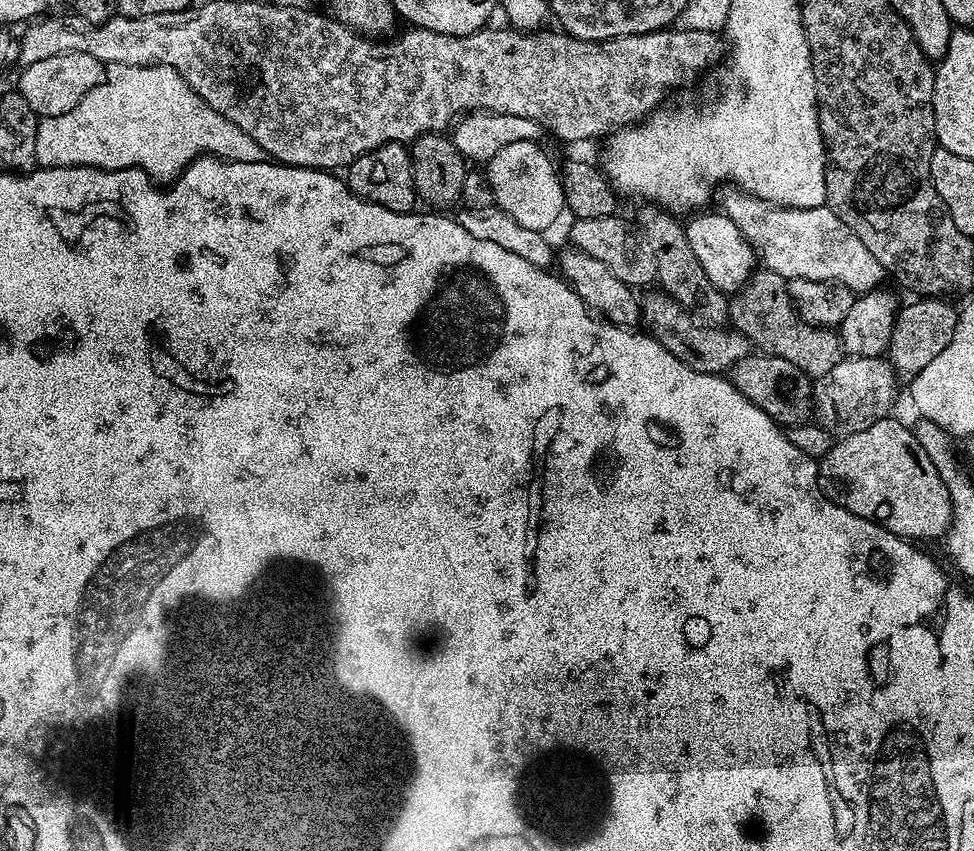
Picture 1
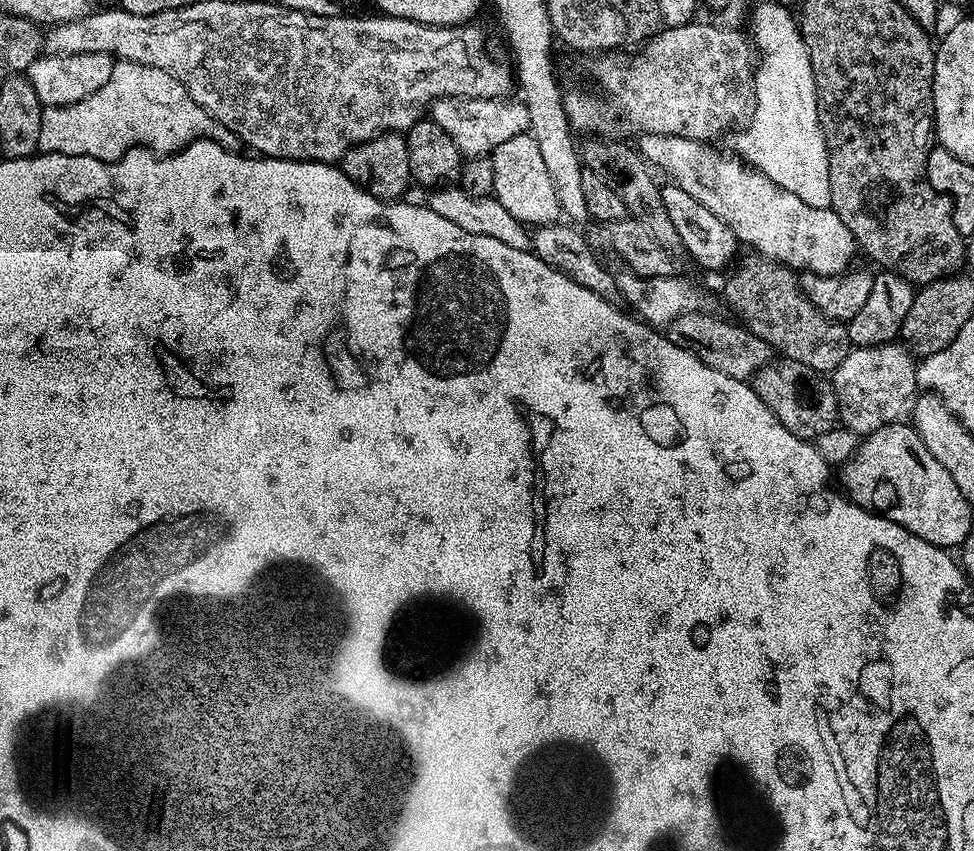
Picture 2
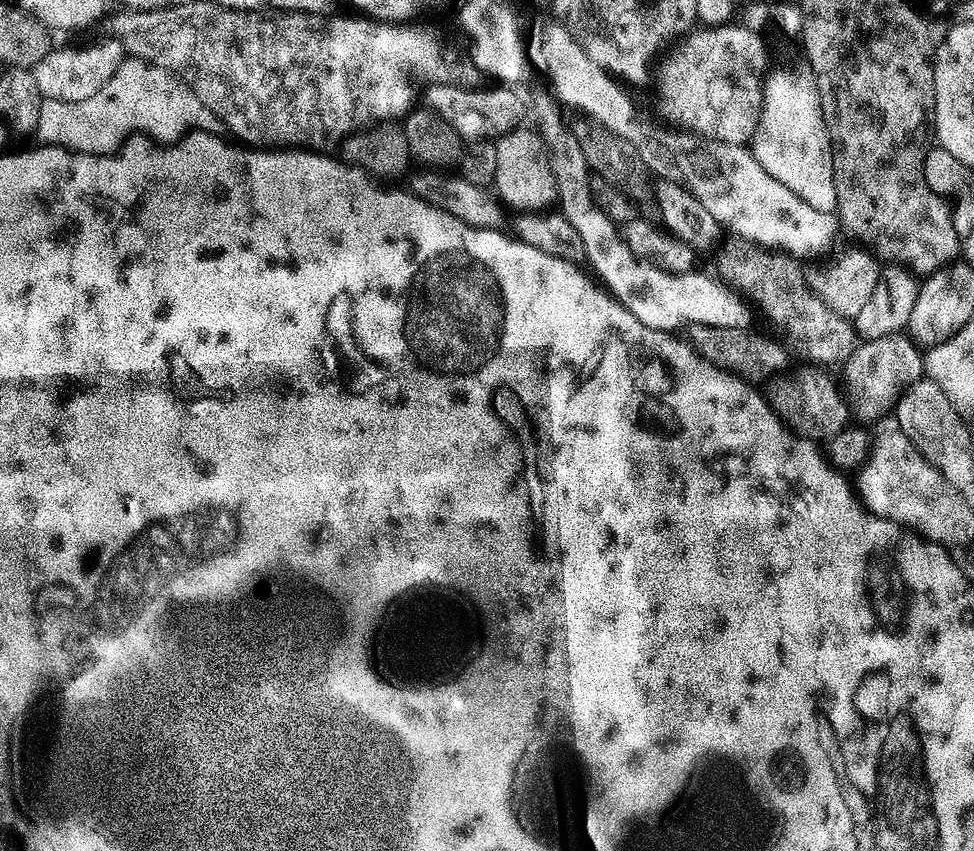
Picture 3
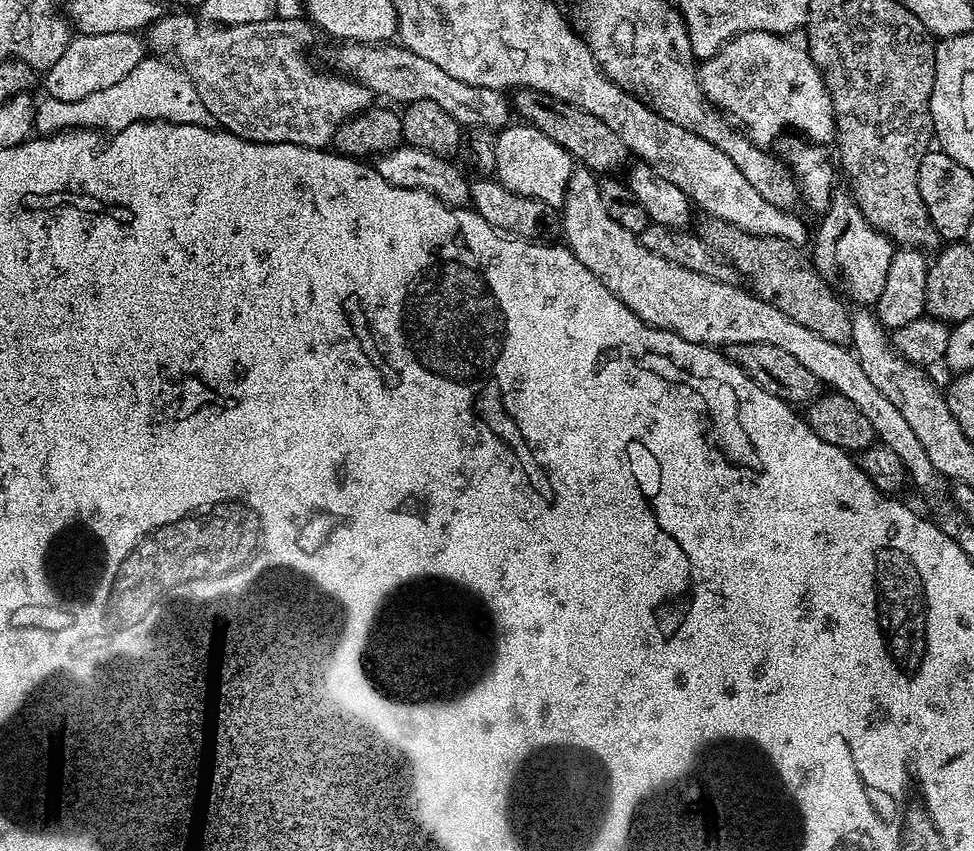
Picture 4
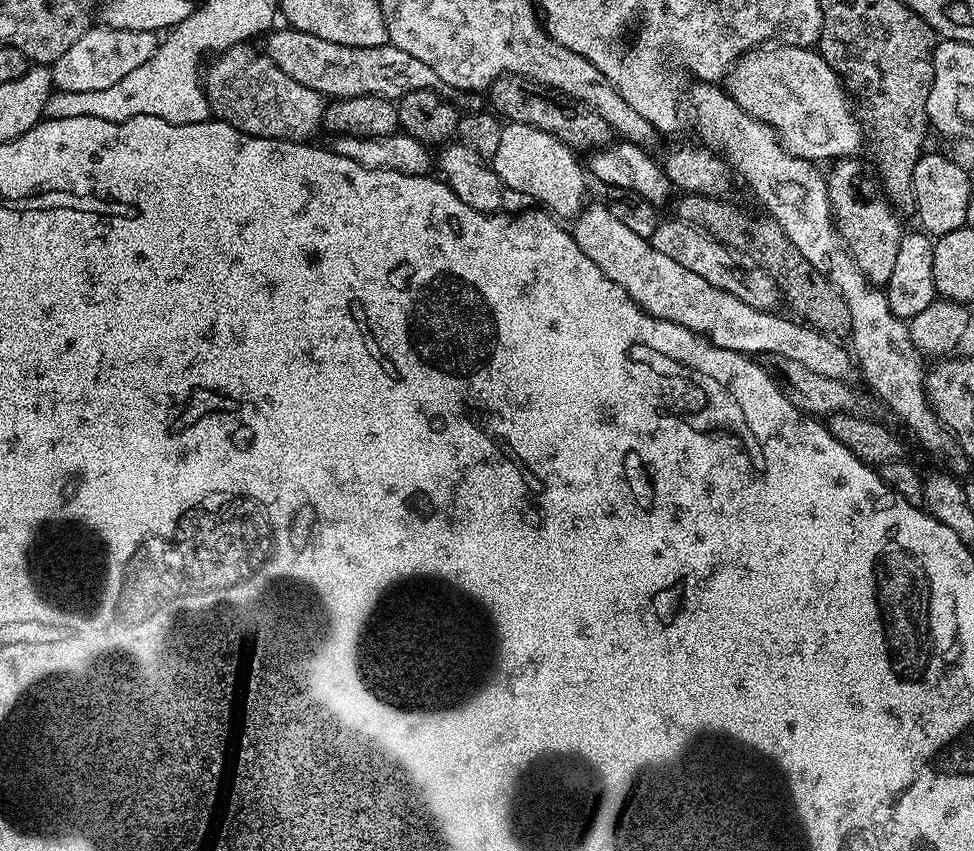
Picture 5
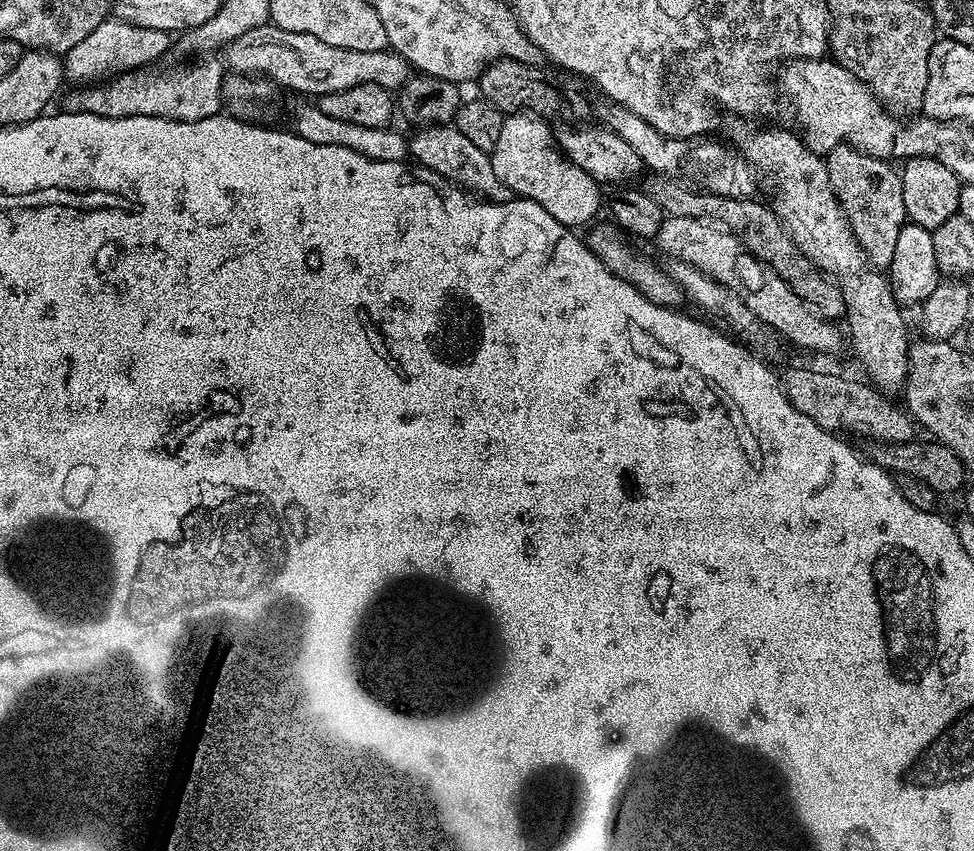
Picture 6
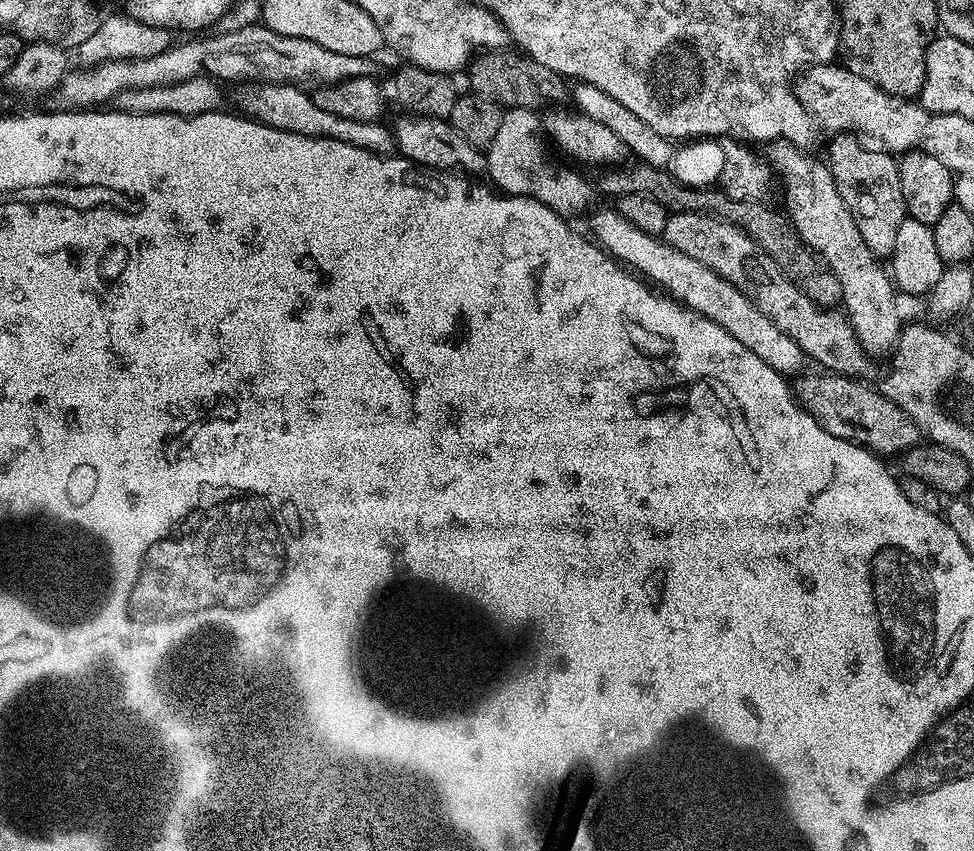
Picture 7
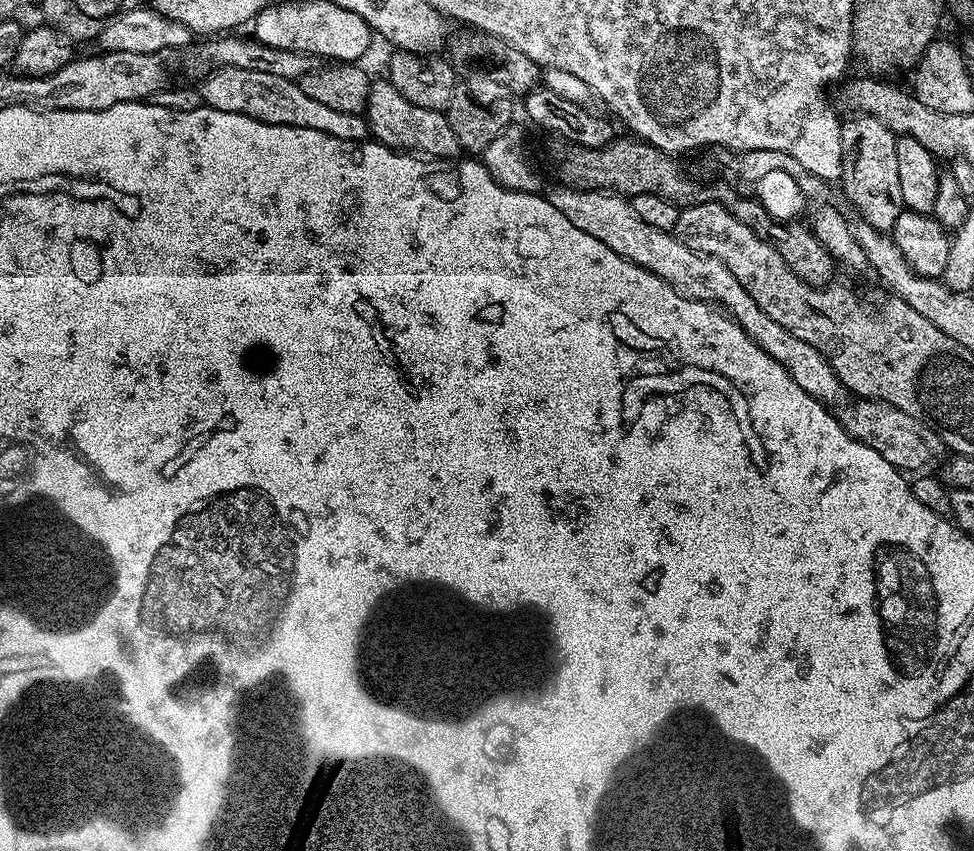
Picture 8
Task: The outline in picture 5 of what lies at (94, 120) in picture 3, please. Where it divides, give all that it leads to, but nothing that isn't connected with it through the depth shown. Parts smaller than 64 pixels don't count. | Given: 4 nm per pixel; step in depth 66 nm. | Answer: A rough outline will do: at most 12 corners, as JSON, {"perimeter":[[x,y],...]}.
{"perimeter":[[200,16],[107,90],[53,91],[45,117],[209,119],[200,55],[267,33],[268,16]]}

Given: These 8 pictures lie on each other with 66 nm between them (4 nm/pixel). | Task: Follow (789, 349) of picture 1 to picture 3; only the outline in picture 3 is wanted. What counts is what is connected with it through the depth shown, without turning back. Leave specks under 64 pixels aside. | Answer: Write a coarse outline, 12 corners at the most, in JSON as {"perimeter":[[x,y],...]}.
{"perimeter":[[740,236],[719,279],[792,335],[843,365],[855,323],[818,298],[805,265]]}

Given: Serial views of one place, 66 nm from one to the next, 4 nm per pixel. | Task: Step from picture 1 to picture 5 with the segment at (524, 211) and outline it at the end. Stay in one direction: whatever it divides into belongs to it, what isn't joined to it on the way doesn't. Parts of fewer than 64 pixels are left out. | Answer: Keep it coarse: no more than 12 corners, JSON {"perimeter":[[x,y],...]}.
{"perimeter":[[505,123],[491,166],[562,220],[586,204],[575,151]]}

